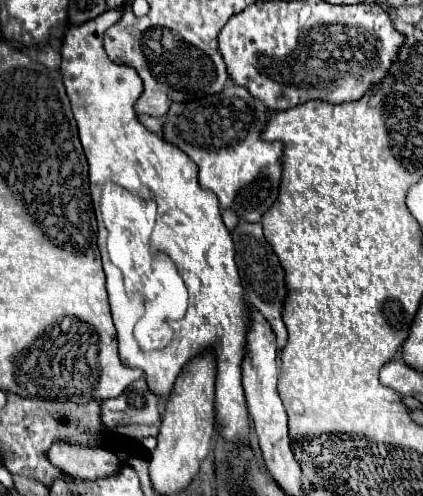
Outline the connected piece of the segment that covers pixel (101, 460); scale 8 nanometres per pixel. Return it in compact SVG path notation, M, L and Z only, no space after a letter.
M56 440L48 448L46 458L66 474L88 480L108 478L120 468L120 460L116 458L116 454L106 448L90 448L62 440Z

